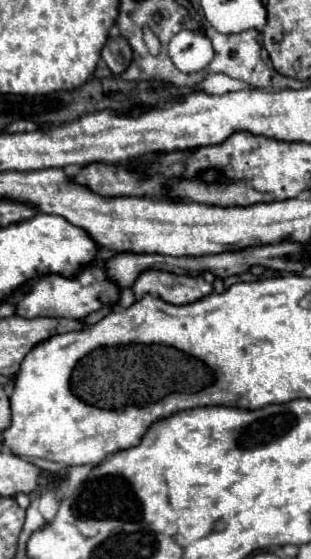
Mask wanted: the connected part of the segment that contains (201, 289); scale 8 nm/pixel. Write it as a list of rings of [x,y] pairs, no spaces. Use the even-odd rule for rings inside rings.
[[[143,271],[131,289],[135,299],[141,299],[143,295],[157,295],[173,305],[187,305],[213,293],[213,285],[209,285],[201,275],[179,277],[165,271]]]

